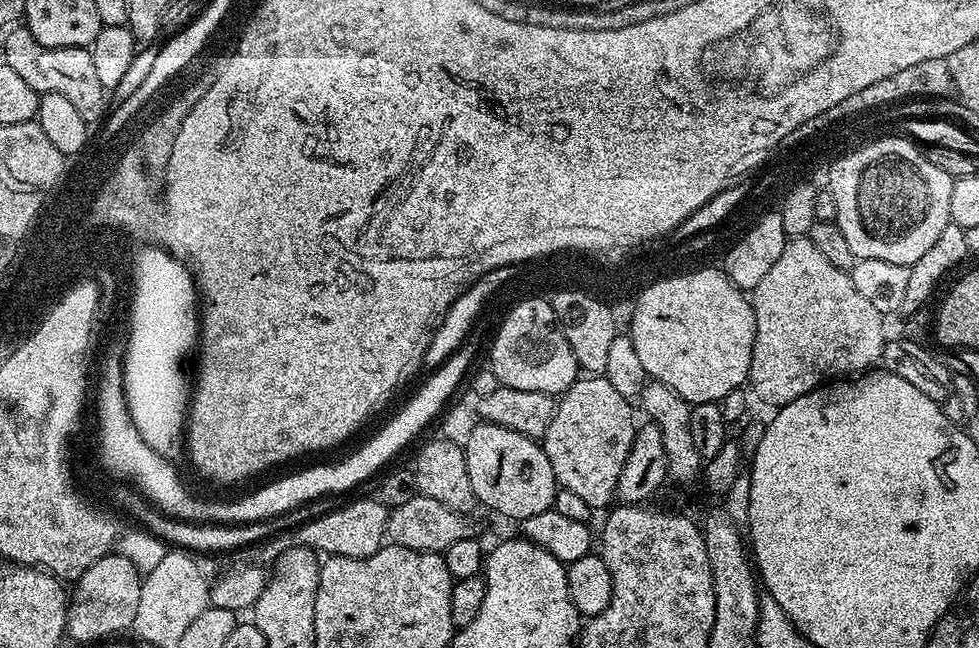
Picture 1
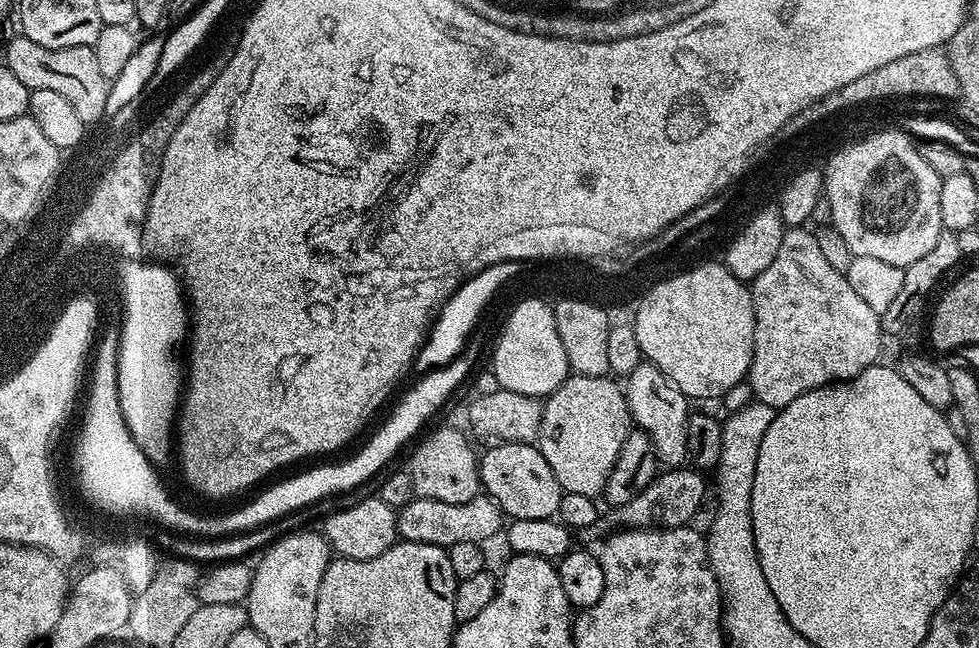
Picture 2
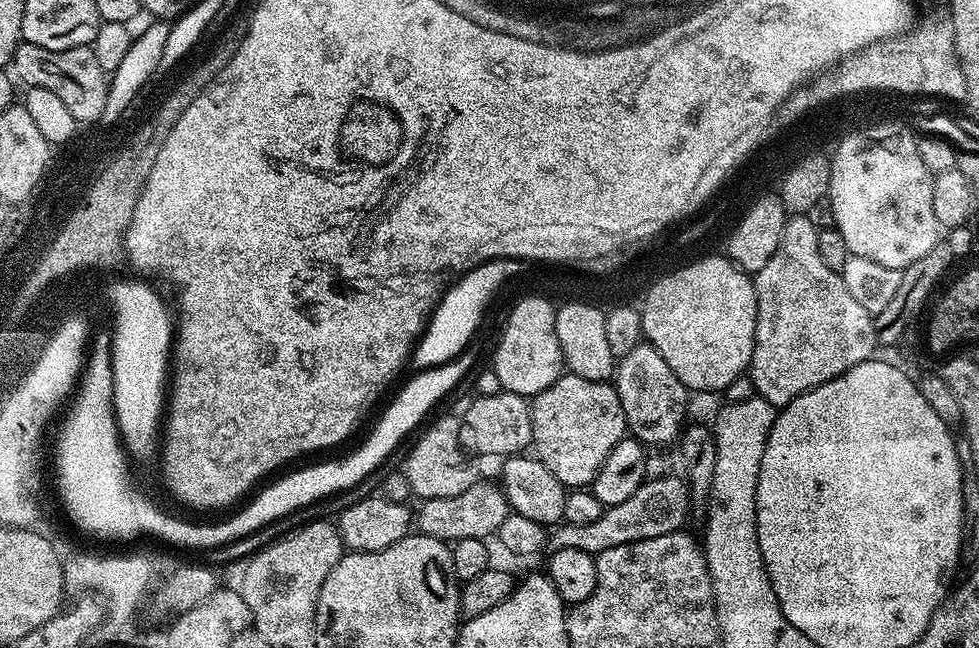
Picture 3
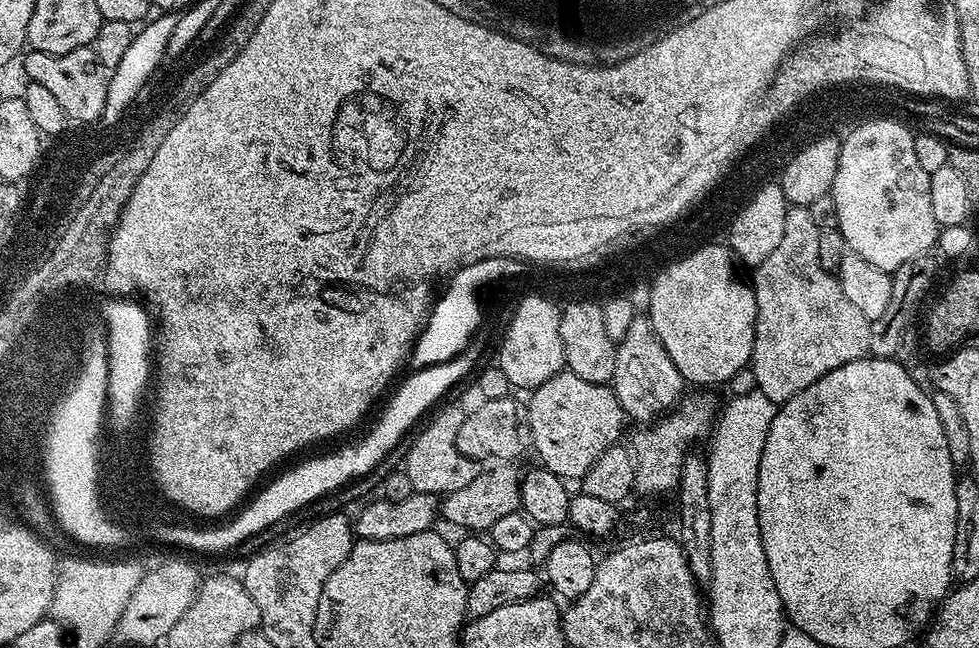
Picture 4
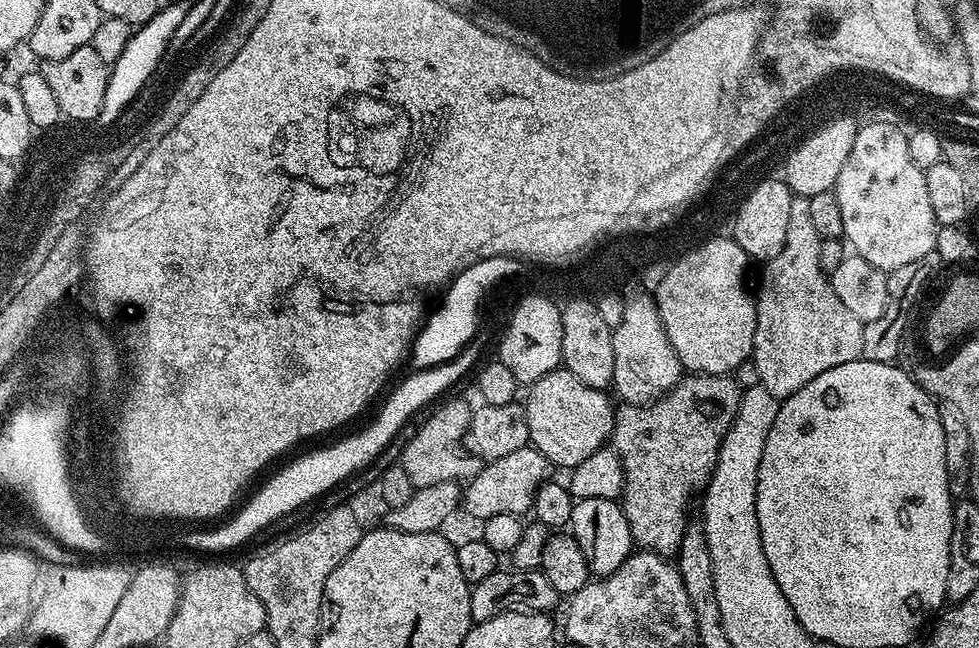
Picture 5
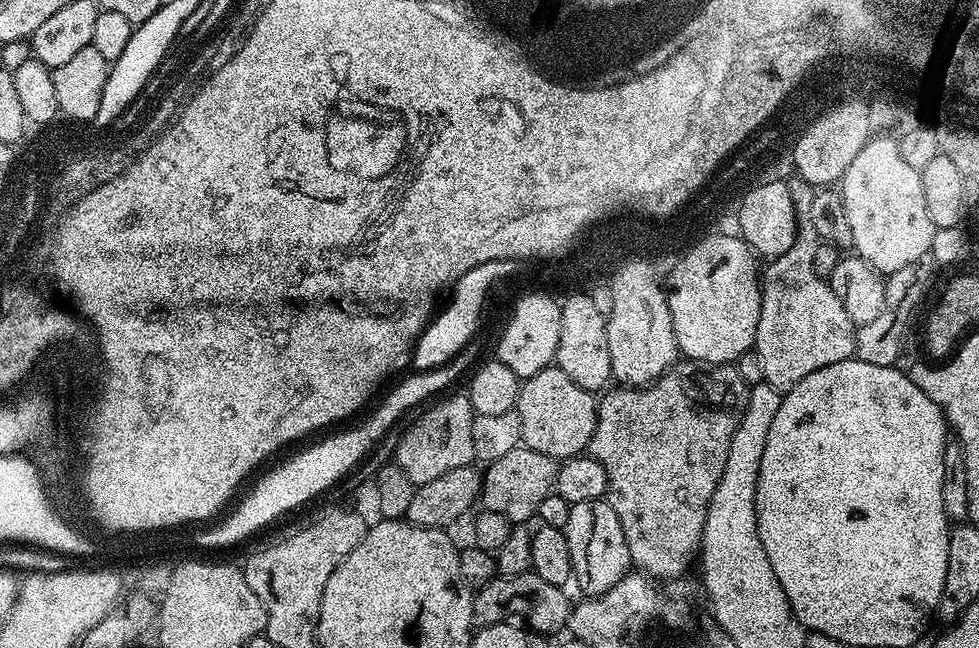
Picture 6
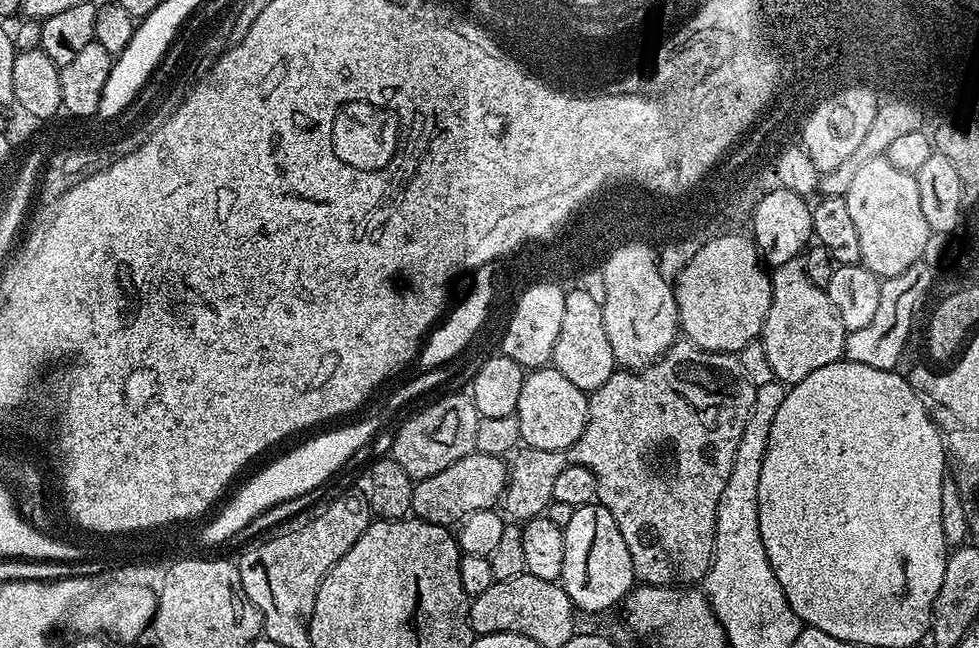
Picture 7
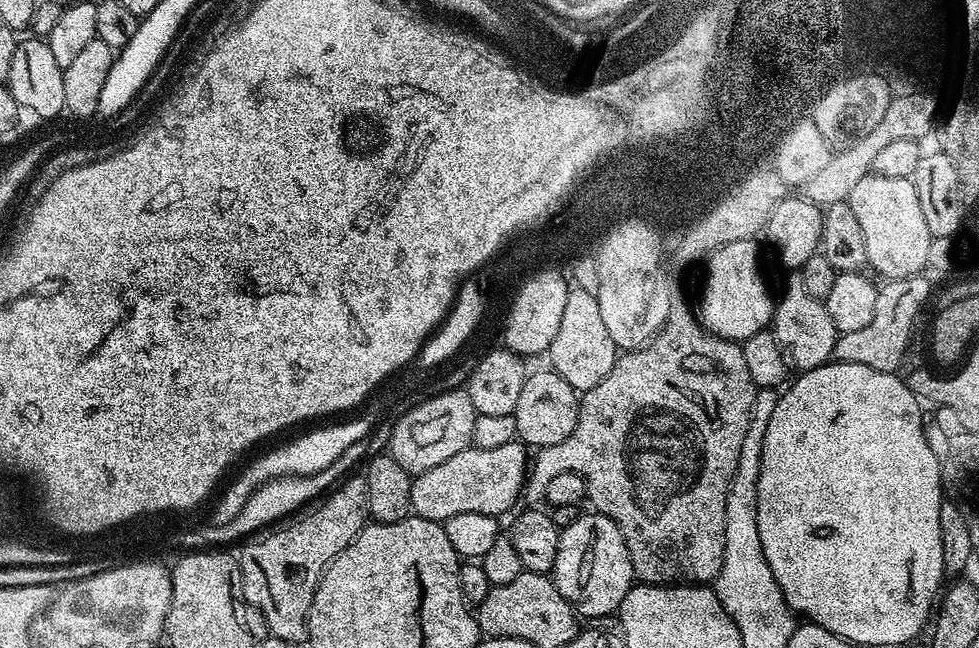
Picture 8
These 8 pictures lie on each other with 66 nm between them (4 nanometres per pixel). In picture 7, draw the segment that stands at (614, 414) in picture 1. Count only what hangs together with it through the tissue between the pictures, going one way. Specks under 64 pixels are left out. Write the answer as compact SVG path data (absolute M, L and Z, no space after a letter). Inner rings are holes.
M545 366L529 371L522 382L522 394L518 394L515 414L518 418L521 441L534 450L567 452L576 445L588 421L588 398L589 393L578 390L578 386L574 386L574 382L569 382L555 366Z

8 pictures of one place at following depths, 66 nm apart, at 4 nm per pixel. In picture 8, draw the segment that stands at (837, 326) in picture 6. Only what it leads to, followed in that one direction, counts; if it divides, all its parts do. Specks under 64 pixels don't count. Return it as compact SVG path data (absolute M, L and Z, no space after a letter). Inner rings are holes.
M792 274L784 293L779 293L774 304L770 331L784 349L785 357L790 361L793 369L808 372L829 363L833 359L832 351L836 345L837 331L834 322L830 322L830 314L826 310L823 300L810 298L806 294L806 286L802 286L799 275Z

